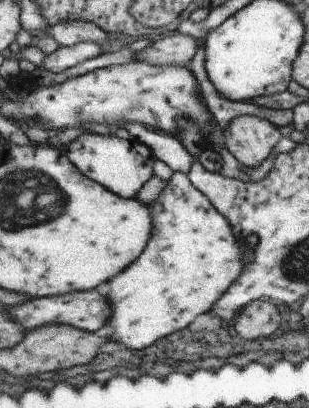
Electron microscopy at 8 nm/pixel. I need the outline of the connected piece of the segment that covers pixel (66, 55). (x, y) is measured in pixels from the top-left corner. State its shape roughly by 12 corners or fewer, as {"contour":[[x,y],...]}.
{"contour":[[98,43],[62,46],[45,57],[42,67],[58,74],[96,58]]}

